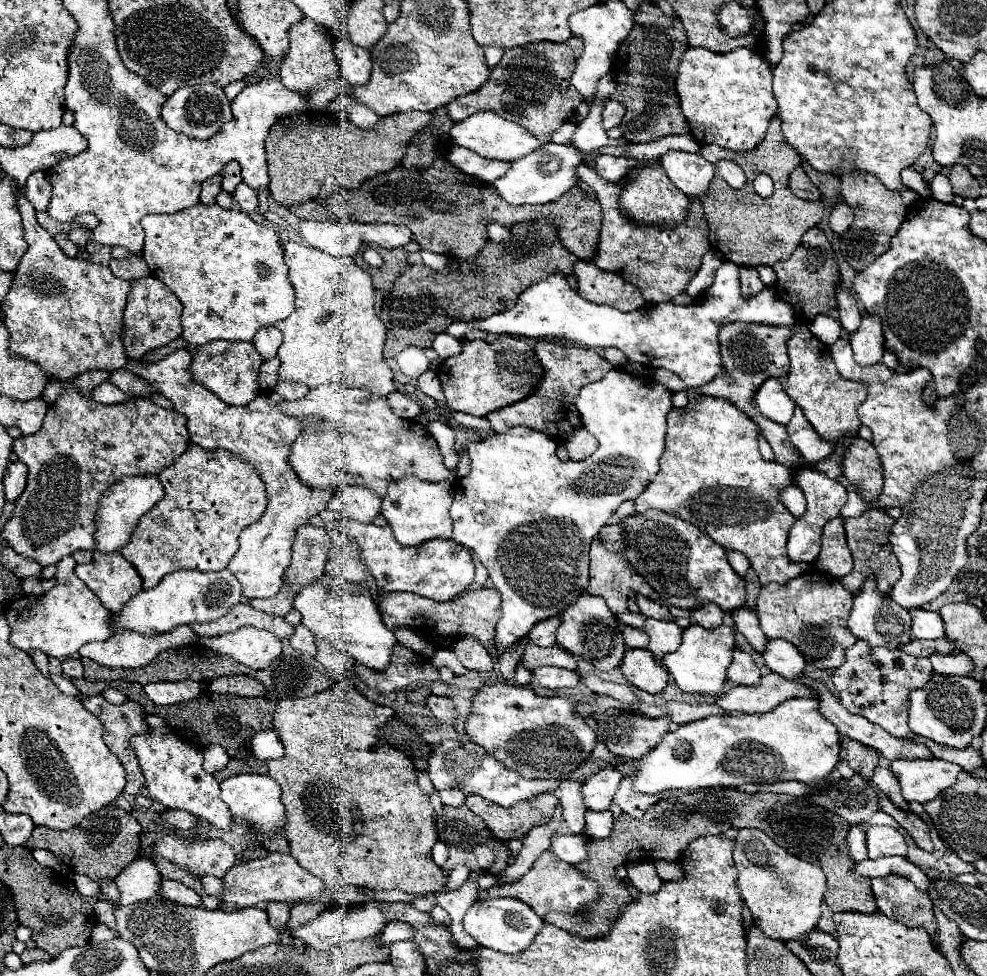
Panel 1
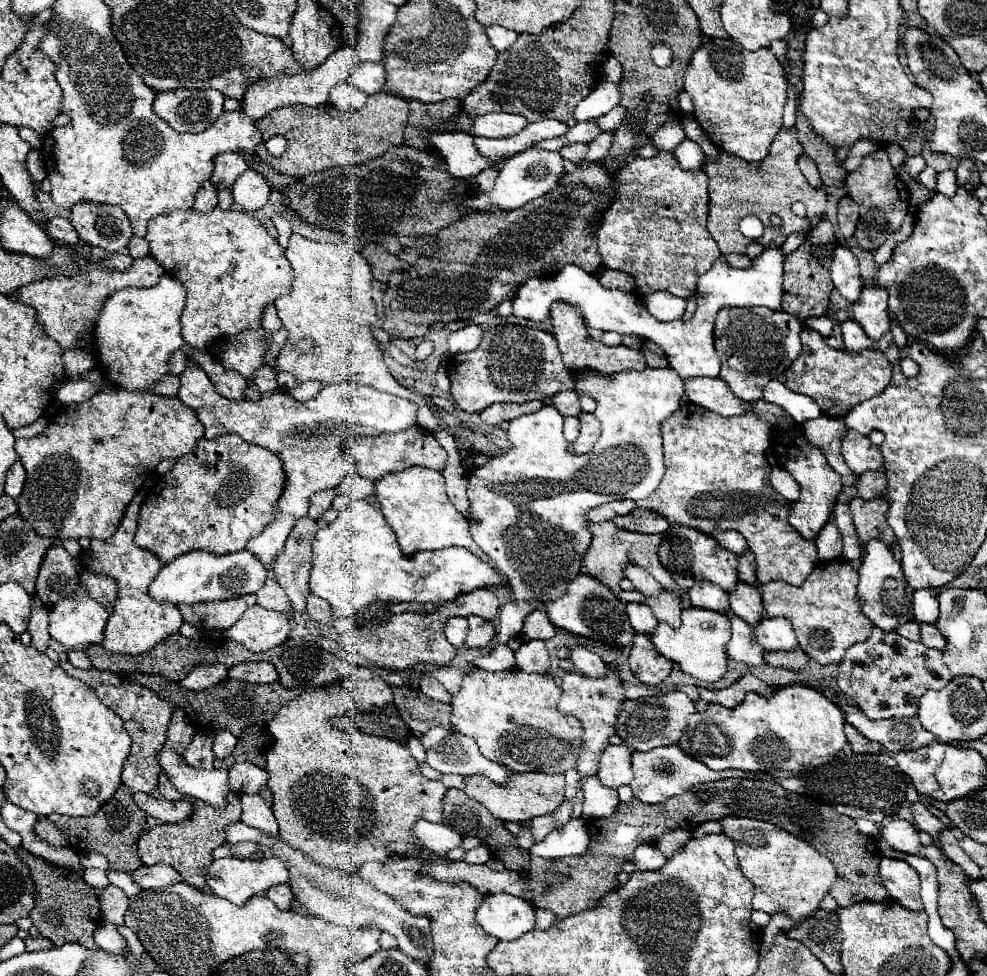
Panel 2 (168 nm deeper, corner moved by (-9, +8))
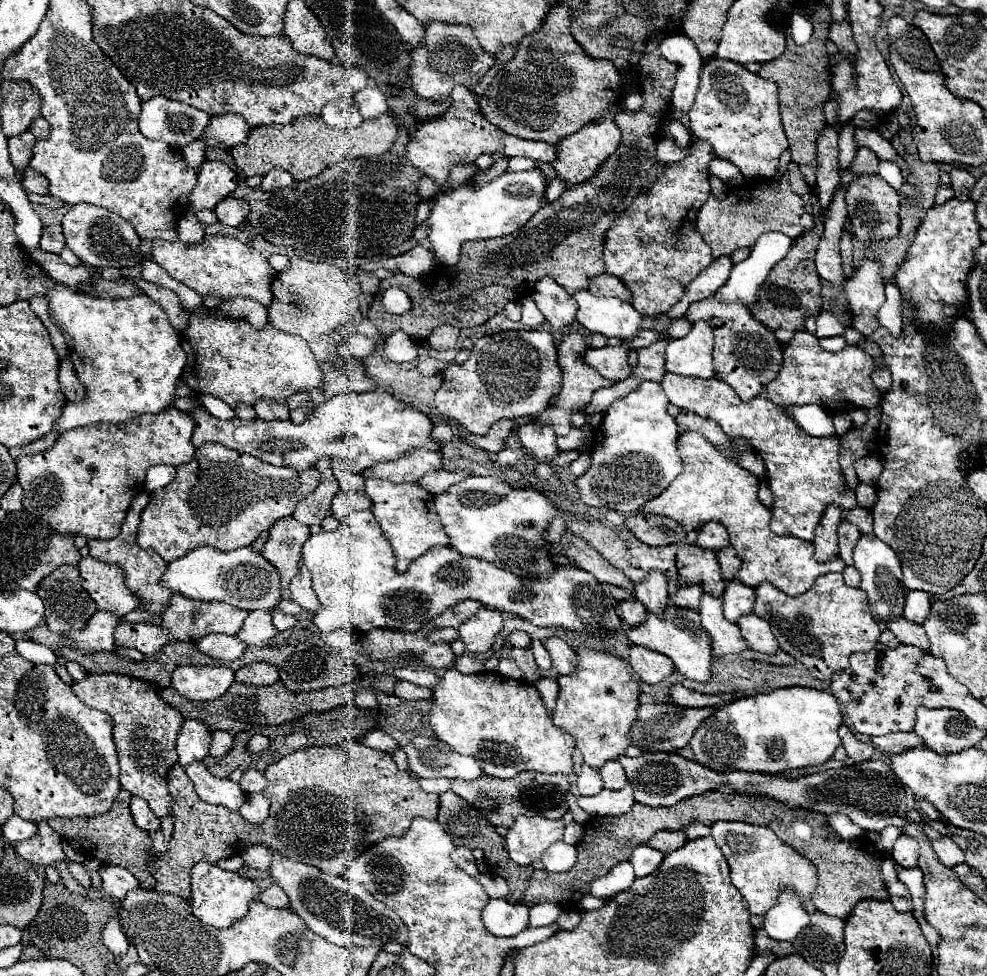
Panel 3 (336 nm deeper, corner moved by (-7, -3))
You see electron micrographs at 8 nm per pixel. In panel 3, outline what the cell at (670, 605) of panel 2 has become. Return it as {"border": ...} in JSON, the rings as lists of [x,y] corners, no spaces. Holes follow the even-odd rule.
{"border":[[[651,572],[643,582],[635,584],[635,596],[647,608],[647,612],[665,618],[669,594],[667,594],[667,582],[661,572]]]}

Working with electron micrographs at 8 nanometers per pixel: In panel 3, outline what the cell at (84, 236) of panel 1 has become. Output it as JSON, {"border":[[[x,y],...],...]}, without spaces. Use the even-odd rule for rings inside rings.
{"border":[[[75,204],[71,210],[63,216],[63,234],[67,238],[67,248],[71,248],[81,262],[91,266],[113,266],[113,268],[129,268],[139,266],[143,262],[143,256],[139,254],[139,236],[135,234],[135,228],[123,220],[121,216],[93,206],[93,204]]]}

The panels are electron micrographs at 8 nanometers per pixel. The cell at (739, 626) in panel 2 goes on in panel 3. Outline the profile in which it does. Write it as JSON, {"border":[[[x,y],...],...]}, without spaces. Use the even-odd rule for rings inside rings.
{"border":[[[703,594],[697,612],[701,616],[703,628],[713,638],[713,652],[717,656],[739,654],[741,650],[747,648],[747,642],[745,642],[739,626],[737,624],[731,624],[723,616],[723,602],[721,602],[721,598]]]}

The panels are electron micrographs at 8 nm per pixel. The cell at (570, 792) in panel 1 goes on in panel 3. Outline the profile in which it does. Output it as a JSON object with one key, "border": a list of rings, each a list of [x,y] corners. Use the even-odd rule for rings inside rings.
{"border":[[[577,648],[579,666],[575,674],[559,676],[559,698],[553,712],[553,722],[577,740],[577,748],[585,762],[599,770],[605,762],[625,754],[629,746],[629,730],[637,718],[639,682],[629,674],[625,660],[619,656]]]}

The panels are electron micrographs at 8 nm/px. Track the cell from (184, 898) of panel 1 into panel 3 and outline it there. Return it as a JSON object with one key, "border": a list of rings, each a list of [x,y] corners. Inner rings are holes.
{"border":[[[101,866],[99,874],[103,878],[103,892],[97,892],[97,890],[91,888],[91,892],[87,894],[87,898],[99,900],[105,894],[111,894],[111,896],[117,896],[117,898],[123,900],[125,894],[129,894],[131,890],[139,888],[137,878],[129,870],[125,870],[121,866]]]}

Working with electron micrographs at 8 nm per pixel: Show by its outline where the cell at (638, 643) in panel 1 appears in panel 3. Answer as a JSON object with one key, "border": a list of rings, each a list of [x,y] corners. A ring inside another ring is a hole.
{"border":[[[639,600],[619,602],[619,614],[631,628],[641,626],[641,622],[645,622],[645,618],[647,618],[647,610]]]}

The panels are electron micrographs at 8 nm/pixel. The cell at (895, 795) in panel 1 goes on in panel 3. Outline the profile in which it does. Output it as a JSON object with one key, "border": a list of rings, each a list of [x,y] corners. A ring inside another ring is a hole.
{"border":[[[921,822],[921,828],[923,828],[923,834],[931,840],[931,846],[933,846],[935,854],[939,856],[939,860],[941,860],[945,866],[953,868],[953,866],[965,862],[965,856],[963,856],[961,848],[959,848],[949,836],[947,836],[947,840],[945,840],[935,828],[931,828],[931,826],[925,824],[925,822]]]}

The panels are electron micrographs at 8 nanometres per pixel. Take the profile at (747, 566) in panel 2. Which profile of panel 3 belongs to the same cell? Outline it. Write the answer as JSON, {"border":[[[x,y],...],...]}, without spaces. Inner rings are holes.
{"border":[[[727,546],[723,550],[717,552],[719,564],[721,564],[721,574],[725,580],[733,580],[737,576],[737,570],[741,568],[741,560],[737,558],[737,552],[733,550],[733,546]]]}

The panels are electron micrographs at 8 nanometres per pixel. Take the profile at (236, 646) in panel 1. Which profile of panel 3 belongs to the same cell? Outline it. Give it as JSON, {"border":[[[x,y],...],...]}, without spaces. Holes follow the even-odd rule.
{"border":[[[253,610],[245,618],[243,628],[239,630],[237,638],[241,638],[241,642],[245,642],[247,646],[263,648],[263,646],[271,646],[271,642],[275,640],[277,634],[279,634],[279,630],[273,626],[271,612]]]}

